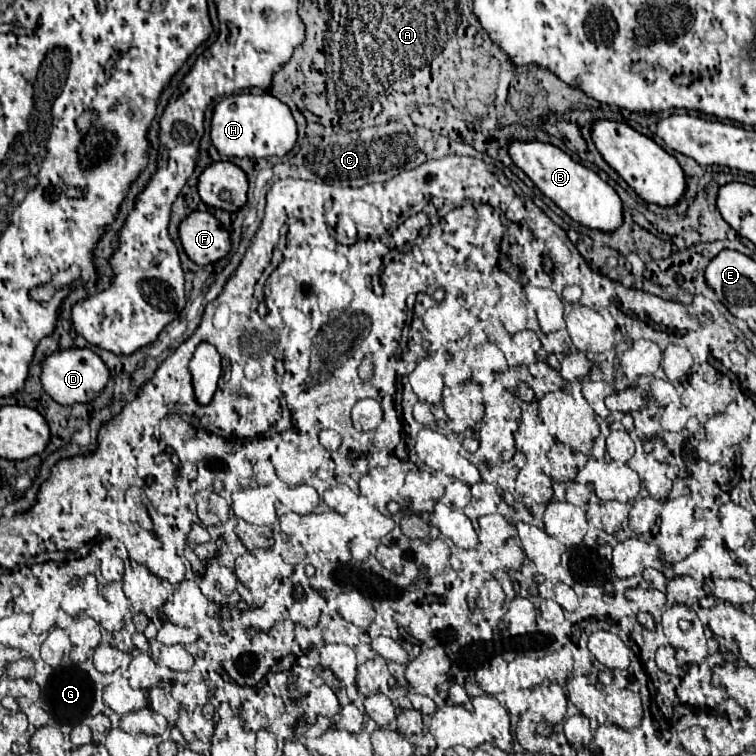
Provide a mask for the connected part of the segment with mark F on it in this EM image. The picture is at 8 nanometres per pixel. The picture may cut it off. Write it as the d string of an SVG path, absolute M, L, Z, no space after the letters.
M195 210L181 220L179 238L185 254L201 266L223 258L231 246L229 234L221 222L211 212L201 210Z

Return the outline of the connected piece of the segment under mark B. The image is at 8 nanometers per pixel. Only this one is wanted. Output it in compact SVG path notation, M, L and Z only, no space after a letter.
M509 140L509 156L545 196L549 196L565 214L569 214L579 224L603 232L611 232L621 224L623 208L617 192L607 182L603 182L597 172L575 162L561 148L541 140Z

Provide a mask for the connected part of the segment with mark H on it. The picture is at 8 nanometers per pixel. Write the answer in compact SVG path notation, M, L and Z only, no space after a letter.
M235 94L223 98L211 118L211 140L223 156L239 158L263 158L263 156L285 156L295 140L297 126L287 104L273 94Z

